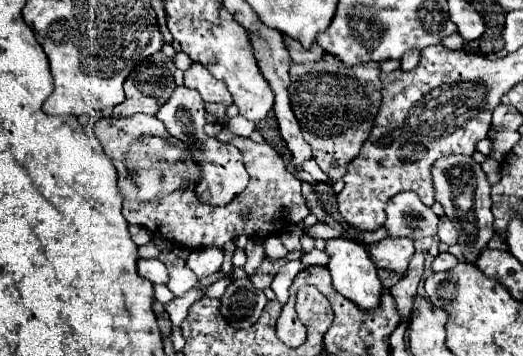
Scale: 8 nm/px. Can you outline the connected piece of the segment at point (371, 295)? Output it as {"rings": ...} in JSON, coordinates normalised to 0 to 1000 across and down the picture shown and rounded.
{"rings":[[[639,666],[623,677],[623,699],[620,699],[631,722],[627,733],[627,761],[635,772],[635,795],[642,806],[646,823],[654,823],[662,840],[677,846],[681,857],[688,857],[692,868],[715,868],[727,851],[727,812],[730,795],[719,772],[719,744],[711,739],[707,716],[700,711],[700,699],[662,666]]]}

